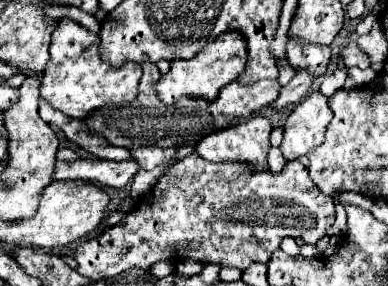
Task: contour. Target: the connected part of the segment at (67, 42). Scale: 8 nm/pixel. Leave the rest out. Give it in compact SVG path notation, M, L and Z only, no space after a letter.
M62 19L52 33L50 61L42 73L40 93L64 115L86 119L92 111L104 105L130 103L136 97L140 77L142 67L136 63L126 63L124 67L112 67L110 63L104 63L104 59L100 59L100 37L72 19Z

